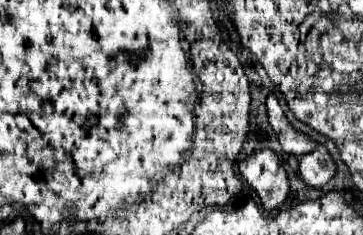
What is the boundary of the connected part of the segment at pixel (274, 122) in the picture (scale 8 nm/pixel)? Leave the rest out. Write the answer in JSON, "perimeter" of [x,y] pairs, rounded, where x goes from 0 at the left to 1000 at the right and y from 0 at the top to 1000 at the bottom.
{"perimeter":[[[755,400],[738,409],[733,426],[733,451],[738,451],[738,511],[744,511],[744,536],[755,545],[755,562],[766,570],[771,587],[771,613],[777,613],[777,638],[793,647],[793,655],[815,655],[815,664],[837,664],[860,638],[871,638],[871,604],[837,570],[837,562],[821,562],[788,502],[788,485],[777,477],[777,451],[766,434],[766,417]]]}

